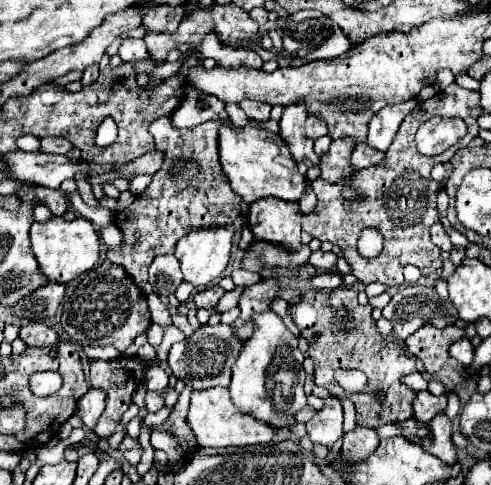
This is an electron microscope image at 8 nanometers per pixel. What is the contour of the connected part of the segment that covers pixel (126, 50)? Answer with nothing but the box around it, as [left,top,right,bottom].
[119,39,149,63]

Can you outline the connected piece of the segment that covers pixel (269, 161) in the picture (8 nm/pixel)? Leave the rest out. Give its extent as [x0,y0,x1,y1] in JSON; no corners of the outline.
[219,125,307,203]

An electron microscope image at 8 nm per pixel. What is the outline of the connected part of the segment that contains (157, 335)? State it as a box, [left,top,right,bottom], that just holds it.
[147,323,163,349]

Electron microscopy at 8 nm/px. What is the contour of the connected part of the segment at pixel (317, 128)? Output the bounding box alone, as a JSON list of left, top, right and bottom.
[305,115,327,139]

